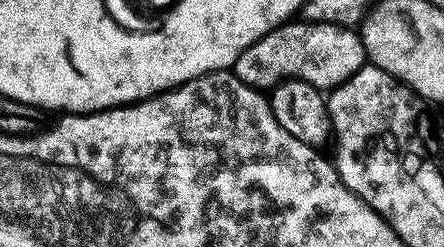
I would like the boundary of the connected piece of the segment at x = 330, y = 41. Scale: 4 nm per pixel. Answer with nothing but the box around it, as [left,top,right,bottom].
[234,19,365,91]

